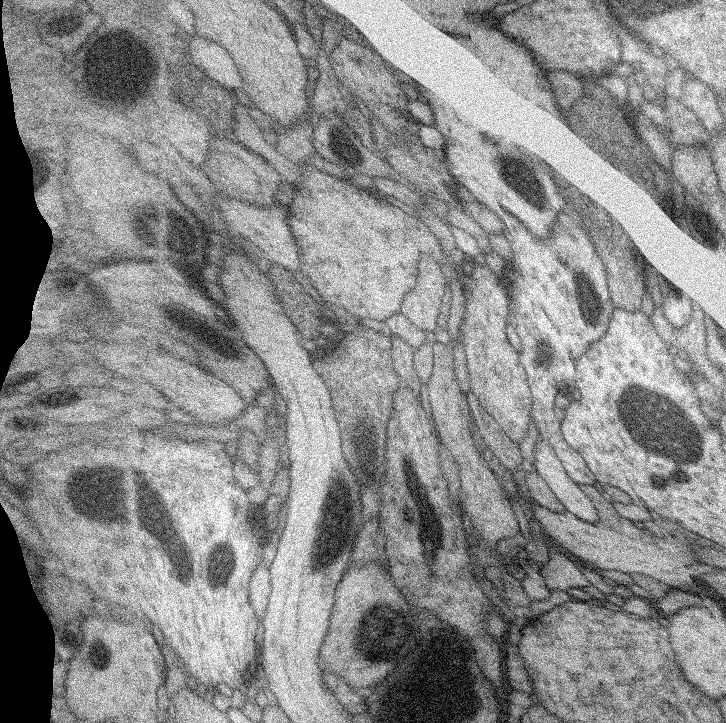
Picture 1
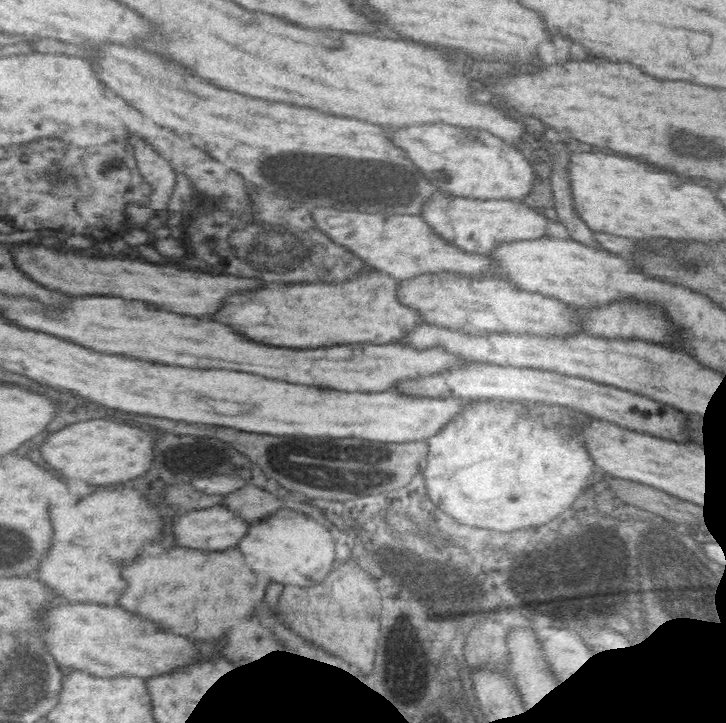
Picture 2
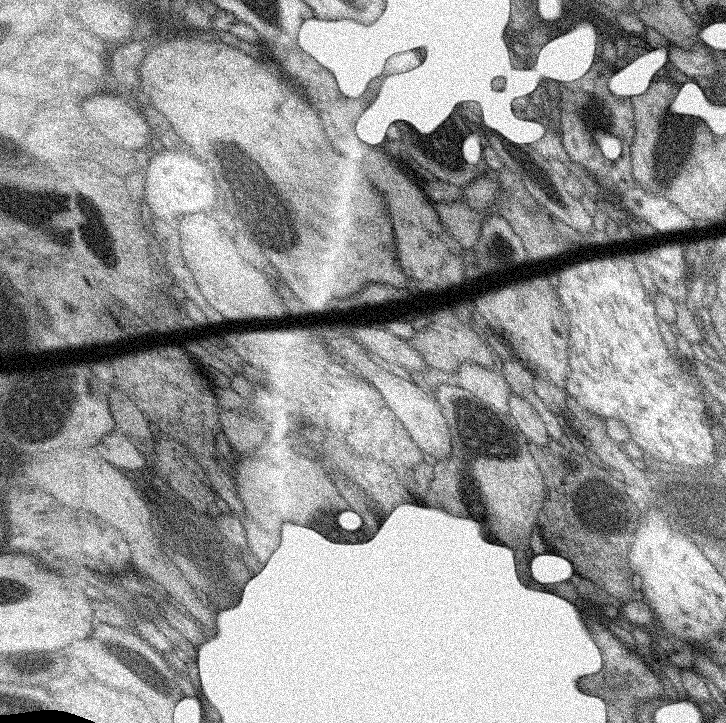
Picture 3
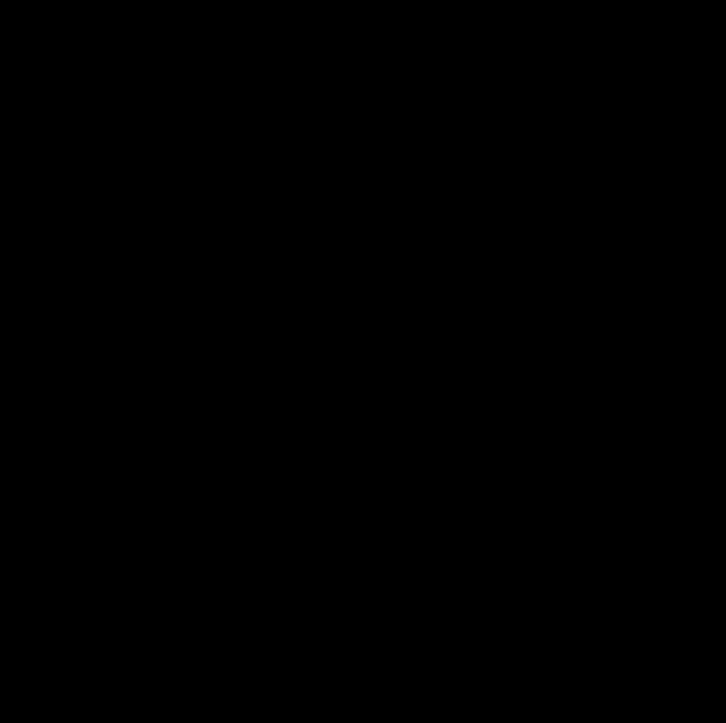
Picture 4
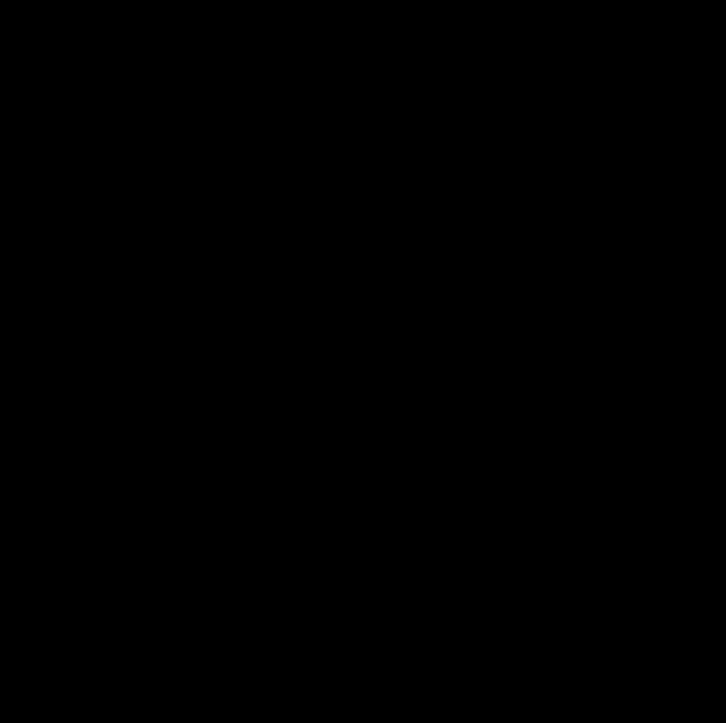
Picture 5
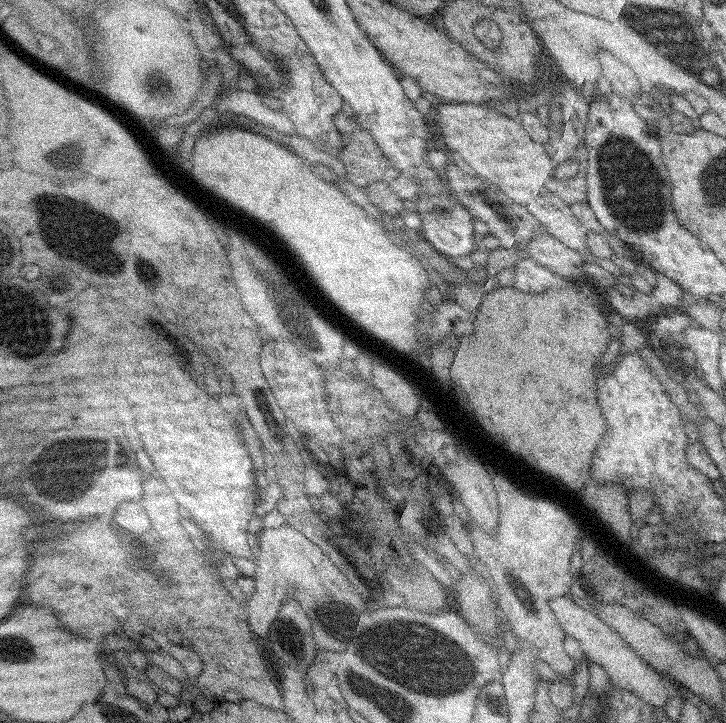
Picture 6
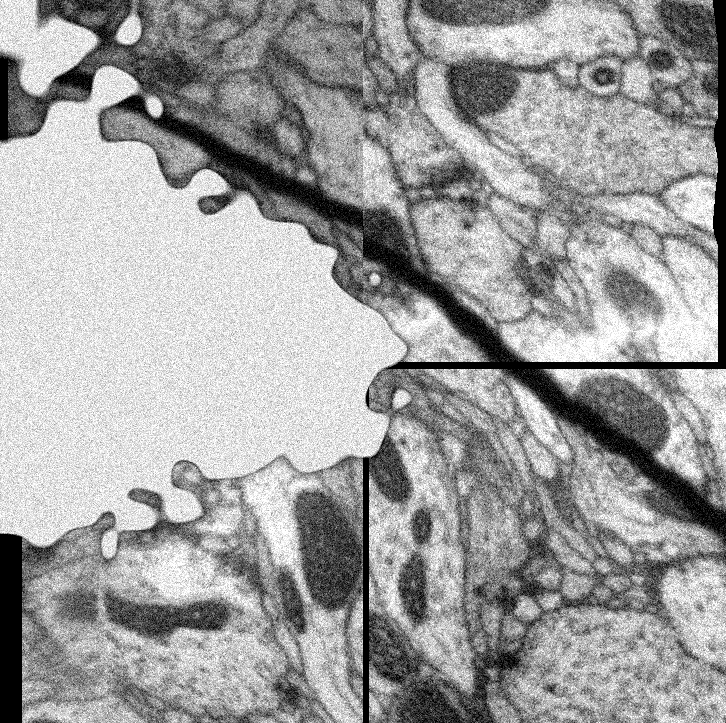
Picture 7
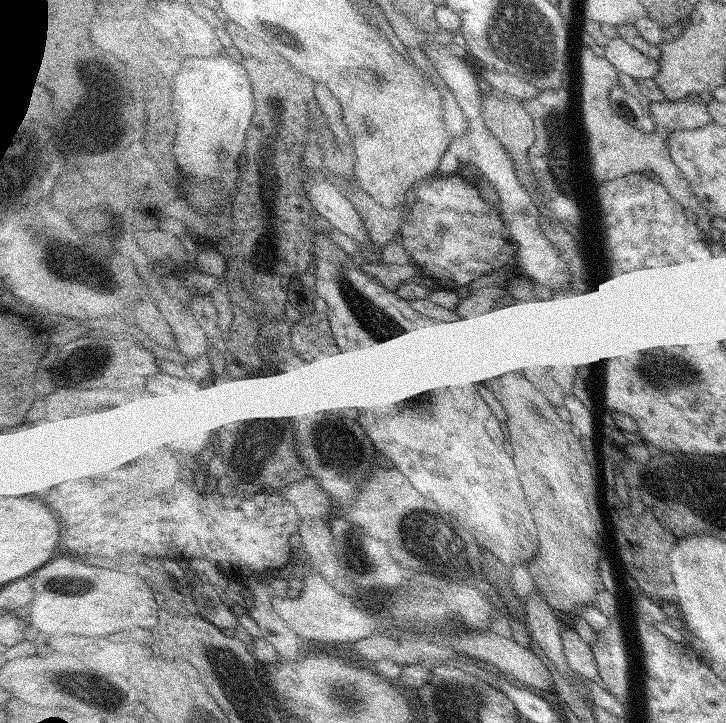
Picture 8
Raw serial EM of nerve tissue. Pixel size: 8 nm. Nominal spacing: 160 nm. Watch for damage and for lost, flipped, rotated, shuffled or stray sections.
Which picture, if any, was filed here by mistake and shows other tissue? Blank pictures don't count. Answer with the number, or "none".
2

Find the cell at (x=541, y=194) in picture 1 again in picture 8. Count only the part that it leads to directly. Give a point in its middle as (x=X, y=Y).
(x=514, y=28)

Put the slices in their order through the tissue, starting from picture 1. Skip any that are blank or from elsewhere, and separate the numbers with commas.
1, 7, 8, 3, 6

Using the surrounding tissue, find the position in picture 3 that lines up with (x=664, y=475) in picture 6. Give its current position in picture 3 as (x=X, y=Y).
(x=643, y=394)

